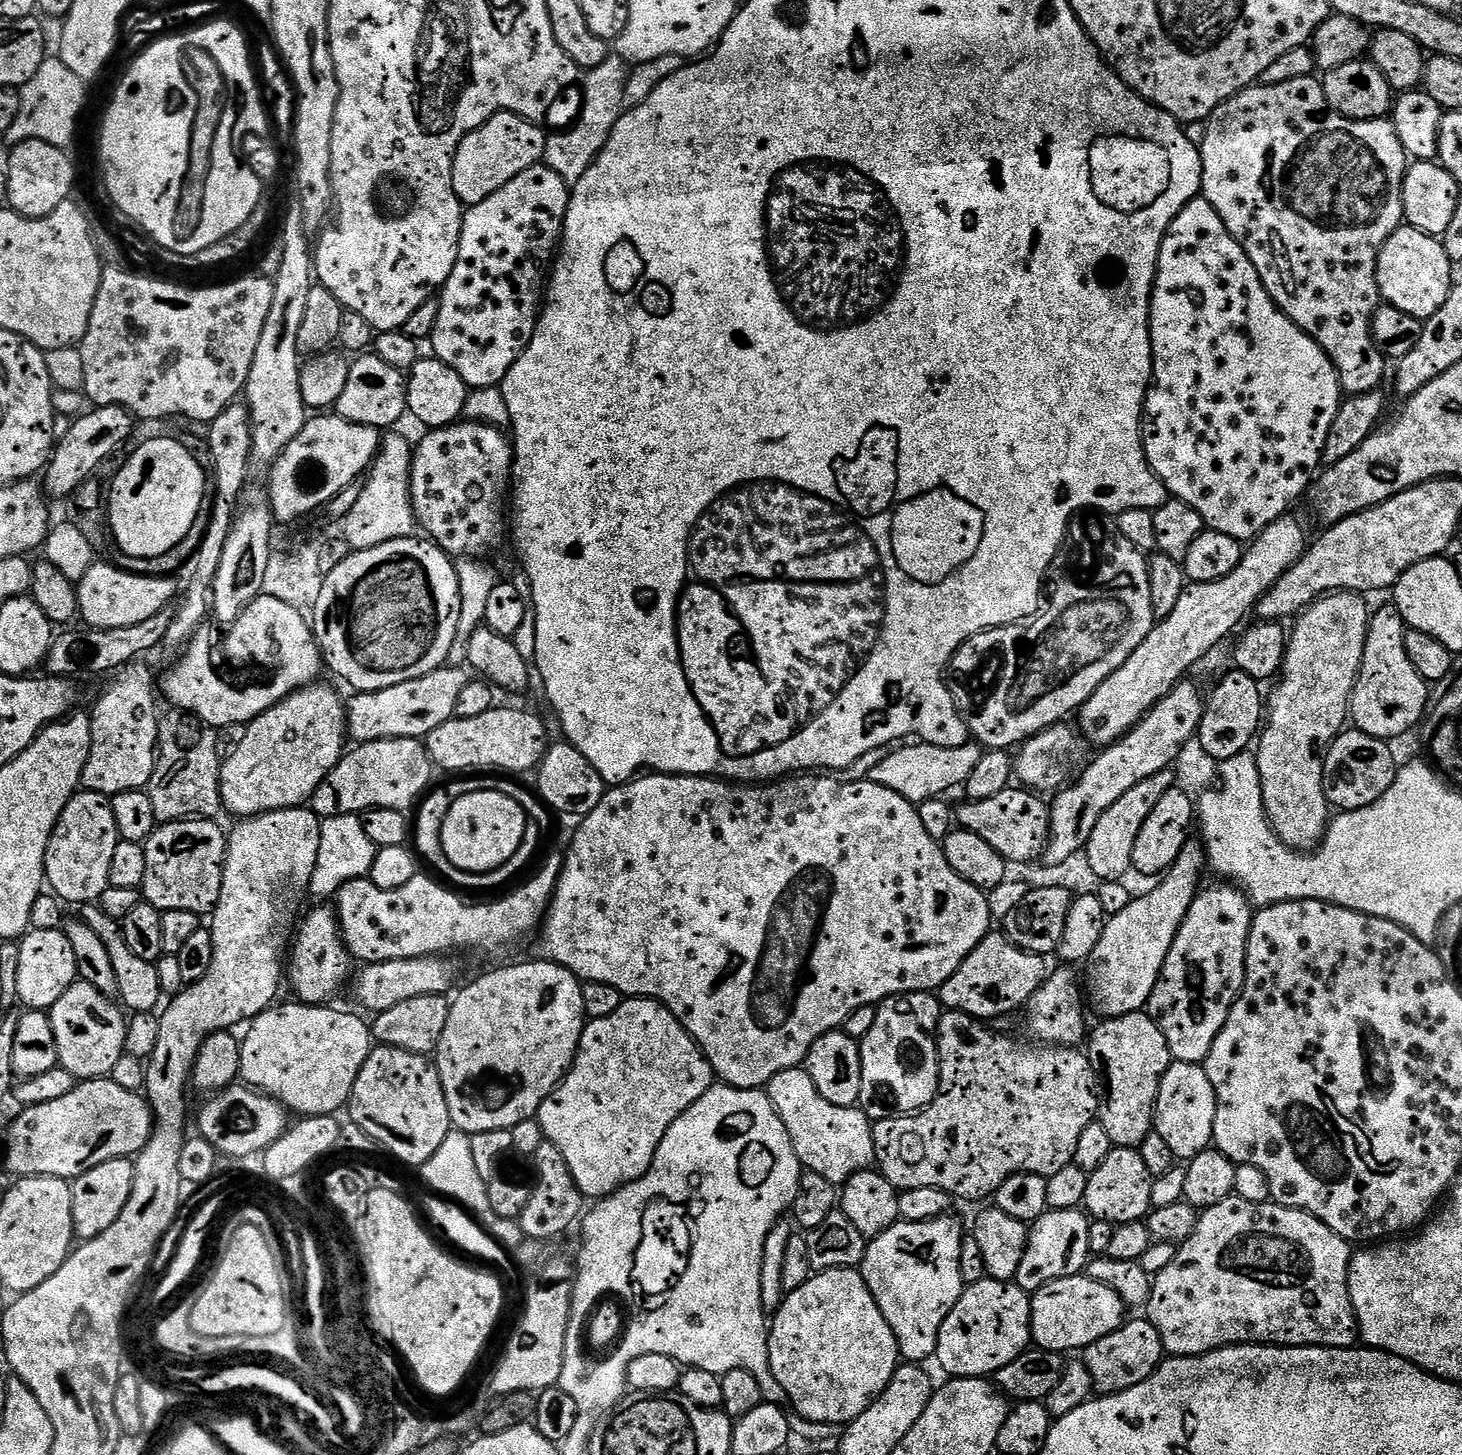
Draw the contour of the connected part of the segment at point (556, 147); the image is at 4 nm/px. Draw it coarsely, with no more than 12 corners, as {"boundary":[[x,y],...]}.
{"boundary":[[610,54],[582,80],[584,106],[543,161],[574,186],[623,115],[629,65]]}

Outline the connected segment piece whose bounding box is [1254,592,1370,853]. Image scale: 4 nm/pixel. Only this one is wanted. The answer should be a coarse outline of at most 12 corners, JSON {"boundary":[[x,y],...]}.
{"boundary":[[1321,596],[1288,637],[1254,755],[1268,822],[1319,848],[1324,754],[1345,731],[1370,619]]}

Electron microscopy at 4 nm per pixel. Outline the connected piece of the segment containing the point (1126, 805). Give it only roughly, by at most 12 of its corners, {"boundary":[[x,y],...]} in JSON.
{"boundary":[[1171,771],[1126,790],[1094,826],[1086,853],[1101,882],[1131,870],[1150,810]]}

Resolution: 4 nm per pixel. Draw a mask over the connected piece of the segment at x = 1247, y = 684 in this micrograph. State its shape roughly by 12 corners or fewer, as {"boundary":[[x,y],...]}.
{"boundary":[[1229,670],[1207,697],[1198,737],[1217,762],[1253,747],[1261,681]]}

